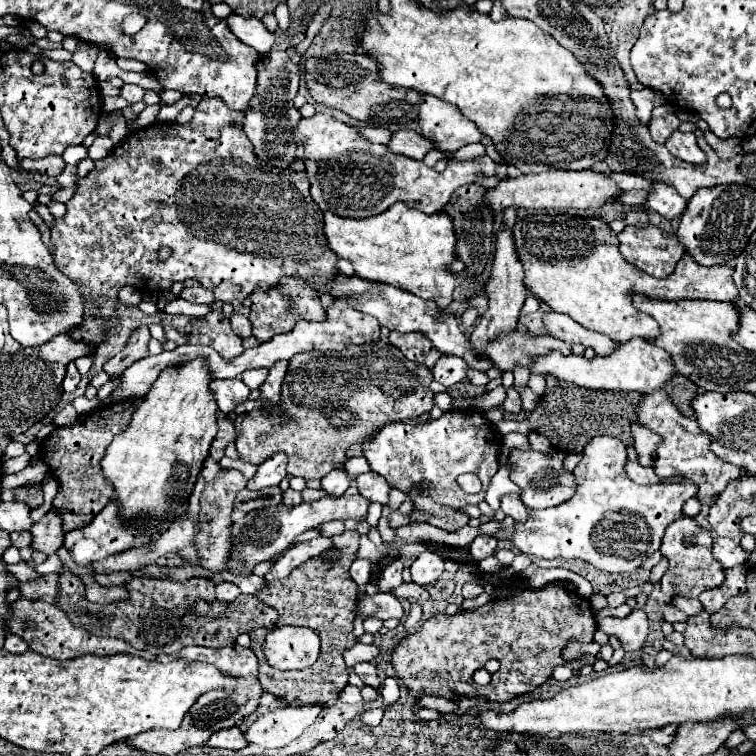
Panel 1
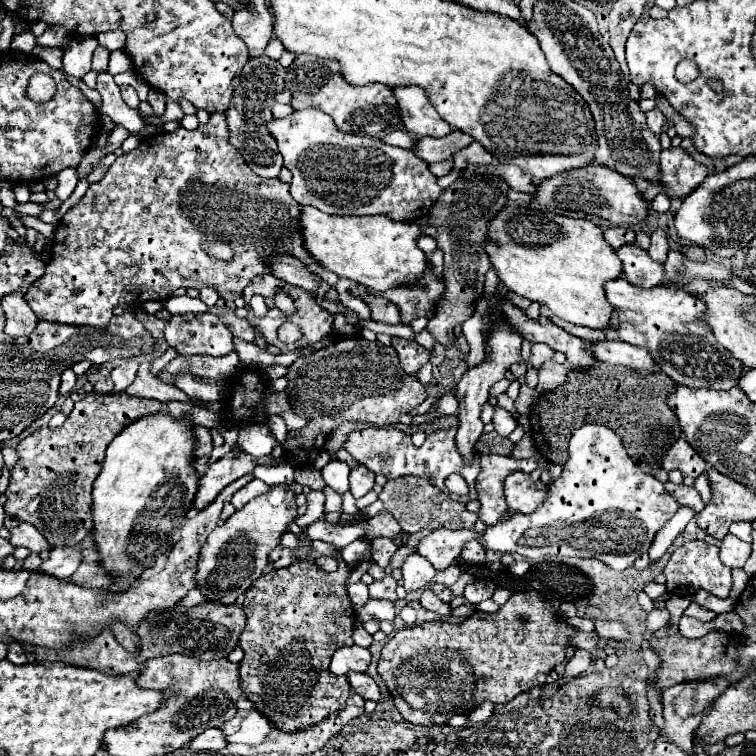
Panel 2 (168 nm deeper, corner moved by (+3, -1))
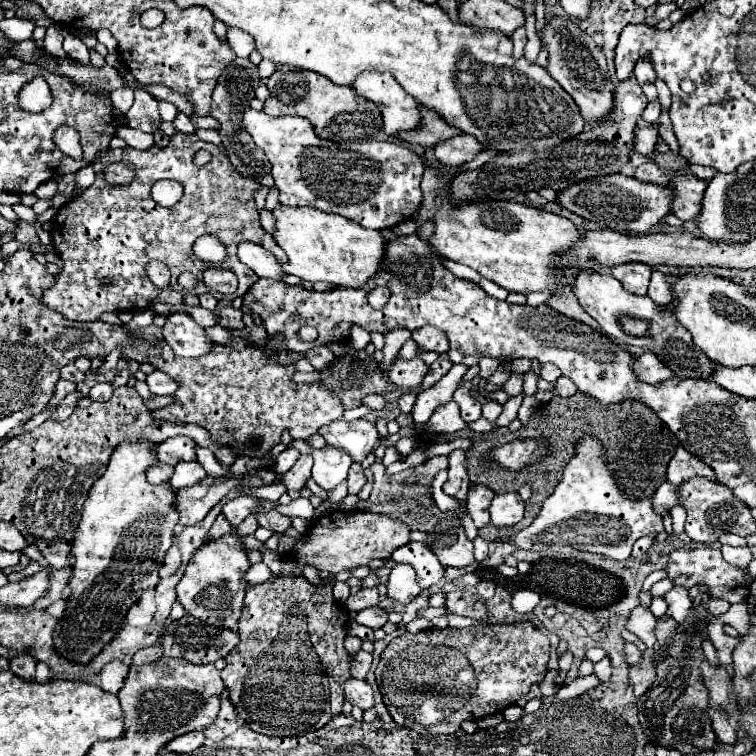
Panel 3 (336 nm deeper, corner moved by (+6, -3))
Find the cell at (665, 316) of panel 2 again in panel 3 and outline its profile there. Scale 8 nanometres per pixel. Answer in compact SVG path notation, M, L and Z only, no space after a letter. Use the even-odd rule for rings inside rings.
M579 272L579 276L573 282L573 294L577 296L583 310L593 316L603 332L617 344L631 344L639 346L643 350L653 352L667 368L673 370L677 378L693 378L693 380L711 380L715 372L715 362L707 358L707 354L697 348L691 340L691 334L677 322L675 318L675 306L657 306L649 296L635 296L623 290L619 280L611 272L603 274L587 274ZM635 320L635 332L625 330L625 324Z

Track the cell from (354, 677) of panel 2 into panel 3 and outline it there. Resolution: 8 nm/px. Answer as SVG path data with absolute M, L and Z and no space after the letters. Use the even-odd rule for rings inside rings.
M349 678L345 680L343 690L345 690L345 700L351 702L353 706L359 706L361 710L369 710L373 706L373 690L367 680Z

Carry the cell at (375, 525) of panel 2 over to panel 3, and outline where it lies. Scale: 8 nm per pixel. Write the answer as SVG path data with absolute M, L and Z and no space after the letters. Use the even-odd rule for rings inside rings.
M329 512L313 522L313 528L301 544L293 548L293 558L301 564L311 564L321 572L341 572L345 568L357 568L373 558L389 558L391 552L409 542L409 528L383 514L373 512Z

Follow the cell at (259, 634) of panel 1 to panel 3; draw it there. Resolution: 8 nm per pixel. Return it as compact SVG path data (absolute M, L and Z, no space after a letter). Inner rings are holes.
M273 576L263 584L247 586L245 604L239 618L239 646L227 654L227 666L221 672L221 678L229 690L243 688L299 688L299 690L271 690L271 698L289 696L289 698L331 698L331 688L343 688L343 682L349 678L349 654L343 646L347 636L349 614L343 604L335 602L333 586L315 586L303 576Z

